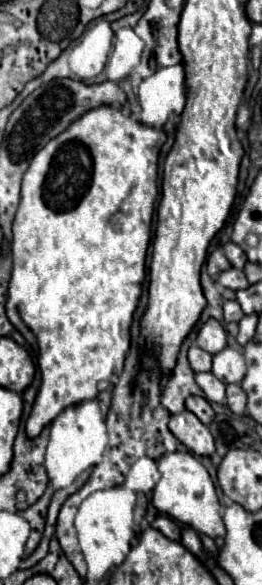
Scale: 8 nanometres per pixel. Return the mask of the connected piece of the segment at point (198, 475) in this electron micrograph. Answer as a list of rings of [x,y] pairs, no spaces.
[[[169,452],[163,454],[157,462],[159,466],[159,482],[153,488],[153,506],[161,512],[179,520],[193,530],[207,534],[211,538],[225,536],[225,524],[221,518],[221,504],[217,500],[217,492],[207,468],[191,454],[191,452]]]

